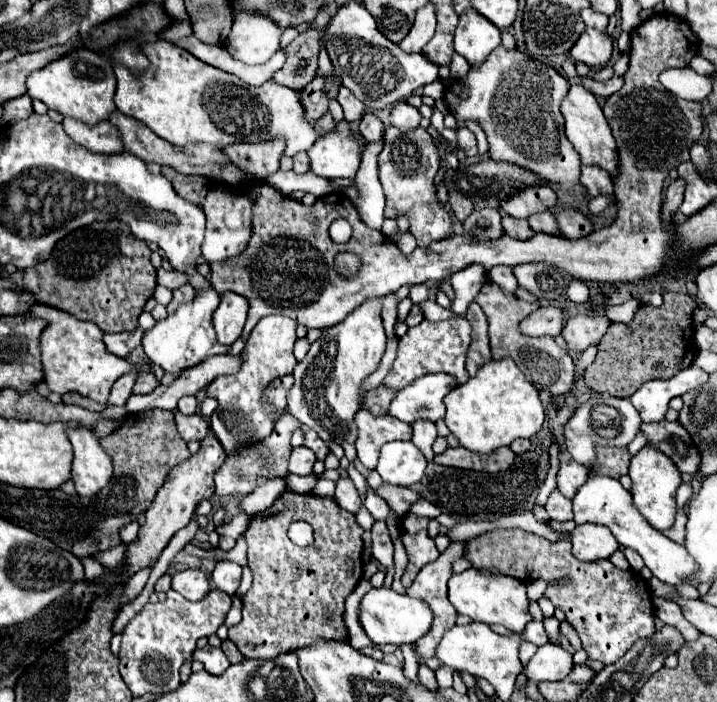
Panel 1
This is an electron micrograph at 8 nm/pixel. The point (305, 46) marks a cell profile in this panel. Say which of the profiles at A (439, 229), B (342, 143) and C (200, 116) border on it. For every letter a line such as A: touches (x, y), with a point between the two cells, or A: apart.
A: apart
B: apart
C: touches (285, 86)

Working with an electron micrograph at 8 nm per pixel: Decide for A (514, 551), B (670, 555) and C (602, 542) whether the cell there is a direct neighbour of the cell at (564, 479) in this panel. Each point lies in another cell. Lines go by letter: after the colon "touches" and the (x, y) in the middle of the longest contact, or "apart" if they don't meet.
A: apart
B: touches (580, 486)
C: apart

